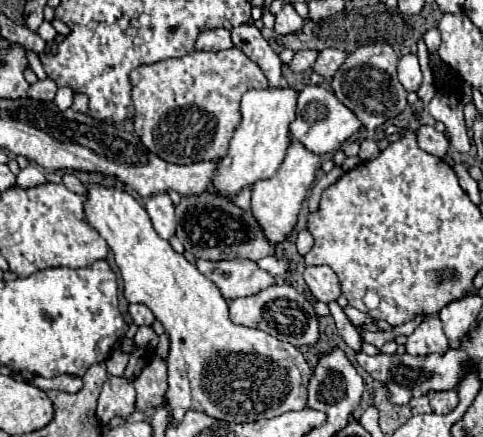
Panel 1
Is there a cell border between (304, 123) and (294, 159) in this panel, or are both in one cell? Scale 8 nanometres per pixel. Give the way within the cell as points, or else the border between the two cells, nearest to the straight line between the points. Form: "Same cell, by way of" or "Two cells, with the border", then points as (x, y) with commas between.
Two cells, with the border (290, 141), (300, 142), (300, 145), (303, 145), (304, 149), (309, 150), (309, 152), (312, 152), (313, 154), (318, 154), (320, 157), (324, 159)

